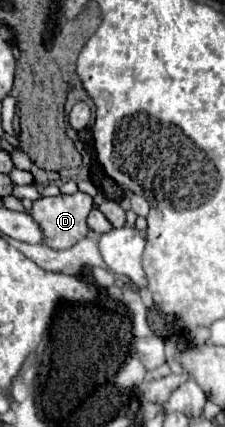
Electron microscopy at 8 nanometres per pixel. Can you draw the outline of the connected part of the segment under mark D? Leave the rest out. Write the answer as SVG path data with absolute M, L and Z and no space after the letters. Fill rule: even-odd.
M78 190L72 196L60 194L54 198L38 198L28 214L44 228L46 246L66 250L86 236L86 218L92 208L92 196Z

